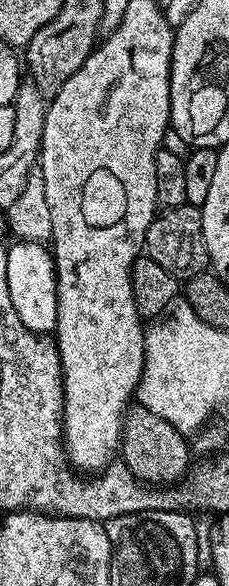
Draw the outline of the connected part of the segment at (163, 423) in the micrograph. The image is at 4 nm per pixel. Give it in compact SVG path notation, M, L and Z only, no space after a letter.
M140 403L130 404L121 431L121 445L123 457L125 453L124 464L132 471L134 477L153 487L169 487L180 482L191 469L189 445L185 441L188 441L186 434L171 427L167 419L159 419L155 411Z

